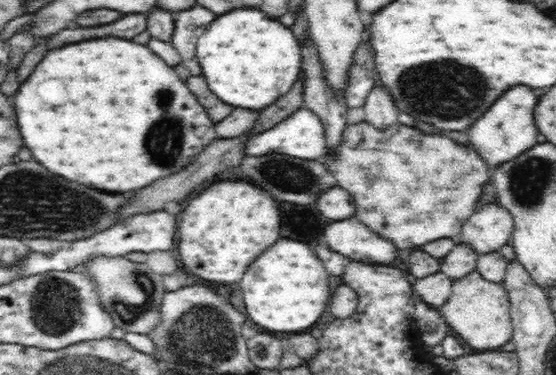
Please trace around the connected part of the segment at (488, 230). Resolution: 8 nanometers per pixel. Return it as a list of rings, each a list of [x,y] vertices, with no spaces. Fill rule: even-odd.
[[[493,201],[480,206],[457,237],[457,242],[467,243],[478,255],[499,251],[511,241],[514,220],[511,213]]]

